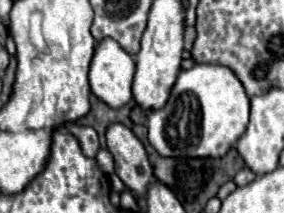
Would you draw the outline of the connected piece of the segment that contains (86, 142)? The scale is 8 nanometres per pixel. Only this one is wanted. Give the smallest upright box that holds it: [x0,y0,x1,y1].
[63,123,98,157]

